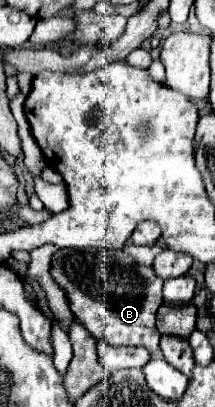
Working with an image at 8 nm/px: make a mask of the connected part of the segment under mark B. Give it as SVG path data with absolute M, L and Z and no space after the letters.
M59 249L51 257L51 277L67 293L73 315L87 327L95 339L105 339L111 345L135 345L147 351L159 349L161 333L155 327L155 313L163 303L163 279L159 279L153 267L135 263L125 251L109 249Z

